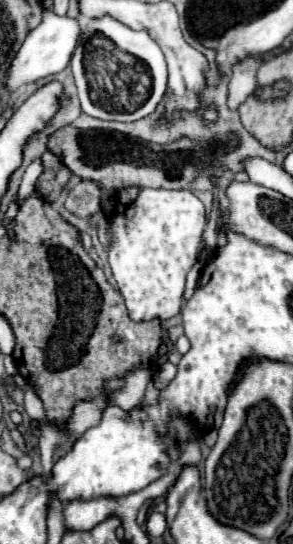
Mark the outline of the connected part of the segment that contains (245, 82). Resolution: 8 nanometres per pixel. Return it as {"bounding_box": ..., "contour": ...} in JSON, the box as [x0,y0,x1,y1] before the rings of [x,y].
{"bounding_box":[228,59,260,111],"contour":[[[244,59],[234,67],[230,85],[228,85],[228,109],[238,111],[248,95],[256,89],[256,69],[260,59]]]}

